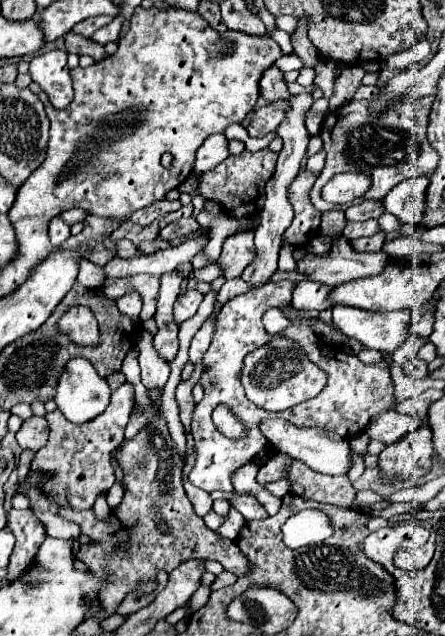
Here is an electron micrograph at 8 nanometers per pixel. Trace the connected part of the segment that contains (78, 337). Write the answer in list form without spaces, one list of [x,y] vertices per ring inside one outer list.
[[[71,306],[57,322],[57,330],[75,344],[95,346],[99,342],[99,328],[93,312],[87,306]]]

